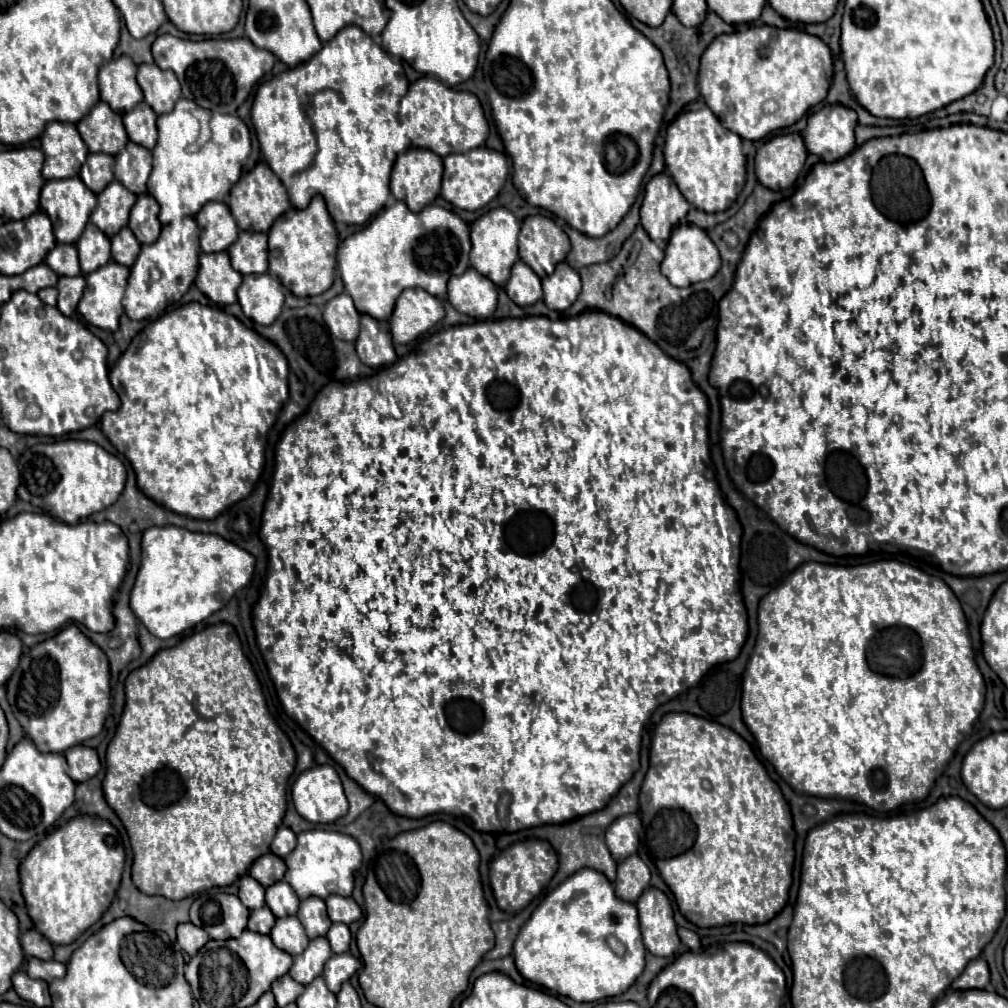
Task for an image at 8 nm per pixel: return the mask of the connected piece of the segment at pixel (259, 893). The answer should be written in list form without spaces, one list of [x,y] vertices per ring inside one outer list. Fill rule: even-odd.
[[[244,874],[238,880],[238,898],[250,910],[262,908],[264,906],[264,888],[262,888],[262,884],[258,884],[258,880],[254,880],[252,876]]]

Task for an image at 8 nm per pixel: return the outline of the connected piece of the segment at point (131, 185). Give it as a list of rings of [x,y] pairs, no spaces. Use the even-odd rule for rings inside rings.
[[[128,142],[126,148],[118,152],[114,158],[114,178],[136,196],[144,194],[152,170],[152,152],[148,148],[142,148],[140,144]]]

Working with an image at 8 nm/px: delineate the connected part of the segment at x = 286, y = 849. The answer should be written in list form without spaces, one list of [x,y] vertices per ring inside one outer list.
[[[280,826],[276,836],[274,836],[274,842],[272,842],[272,852],[280,858],[284,858],[286,854],[290,854],[294,850],[294,844],[296,844],[296,834],[288,828],[288,826]]]

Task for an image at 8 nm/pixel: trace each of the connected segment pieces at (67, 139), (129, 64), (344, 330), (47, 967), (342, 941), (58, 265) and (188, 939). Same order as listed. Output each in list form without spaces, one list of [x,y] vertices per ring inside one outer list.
[[[50,122],[42,134],[42,152],[46,156],[44,160],[44,168],[42,168],[42,176],[46,180],[52,178],[70,178],[70,176],[78,176],[80,166],[84,164],[86,156],[88,156],[88,148],[84,144],[84,140],[80,138],[78,130],[74,124],[70,122]]]
[[[120,56],[100,68],[100,100],[110,104],[114,112],[128,112],[144,100],[142,88],[136,82],[138,66],[128,58]]]
[[[342,292],[324,306],[324,320],[330,332],[340,340],[354,342],[360,332],[360,314],[350,298],[350,294]]]
[[[30,958],[28,966],[26,966],[26,972],[32,978],[52,982],[54,978],[62,978],[66,974],[66,964],[56,962],[56,960],[34,960],[34,958]]]
[[[332,924],[326,938],[332,946],[332,952],[336,952],[336,954],[346,952],[350,946],[350,930],[346,924]]]
[[[56,244],[48,256],[46,264],[58,274],[58,276],[78,276],[80,264],[78,264],[78,252],[74,244]]]
[[[184,922],[184,924],[178,924],[178,928],[176,928],[176,934],[178,934],[178,938],[176,938],[176,942],[190,954],[190,956],[194,956],[210,938],[208,938],[208,934],[202,930],[202,928],[198,928],[198,926],[194,926],[192,922]]]

